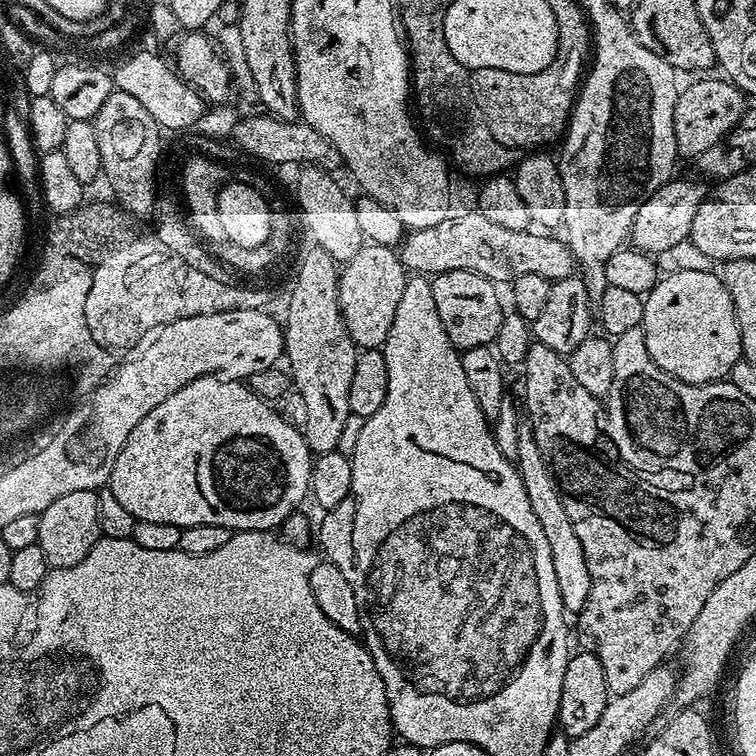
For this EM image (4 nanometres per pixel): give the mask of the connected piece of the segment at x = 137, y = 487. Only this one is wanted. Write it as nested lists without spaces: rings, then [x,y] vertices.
[[[219,375],[203,376],[182,386],[182,390],[174,390],[174,394],[170,394],[166,398],[166,402],[158,402],[158,406],[154,406],[154,410],[150,410],[150,414],[146,414],[146,418],[142,418],[142,422],[138,422],[138,426],[134,426],[130,438],[126,438],[126,446],[122,446],[122,450],[114,462],[110,491],[114,494],[114,498],[118,498],[118,502],[122,502],[122,506],[126,510],[130,510],[130,514],[136,520],[170,522],[170,526],[178,526],[181,529],[213,524],[227,528],[233,534],[237,532],[272,532],[283,525],[284,520],[295,513],[300,508],[299,504],[309,495],[308,483],[314,459],[314,453],[309,450],[304,441],[303,431],[297,425],[295,428],[286,417],[279,416],[272,408],[275,407],[252,392],[247,383],[221,378]]]

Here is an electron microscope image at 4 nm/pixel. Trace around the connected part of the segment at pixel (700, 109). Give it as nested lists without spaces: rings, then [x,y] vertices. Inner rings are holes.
[[[700,80],[688,87],[684,86],[675,100],[674,136],[679,157],[694,160],[698,154],[710,149],[725,139],[743,119],[746,111],[746,98],[731,81]]]

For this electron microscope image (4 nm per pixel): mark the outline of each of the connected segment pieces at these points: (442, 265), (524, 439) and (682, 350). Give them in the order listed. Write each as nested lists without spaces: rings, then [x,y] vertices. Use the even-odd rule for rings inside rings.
[[[478,210],[464,212],[461,216],[449,215],[433,228],[413,231],[401,241],[397,256],[406,270],[416,274],[435,274],[446,270],[470,270],[482,274],[482,278],[497,286],[511,285],[512,281],[525,274],[542,274],[547,280],[561,280],[573,275],[572,252],[563,239],[556,240],[552,234],[541,234],[536,230],[519,232],[506,230],[490,222]]]
[[[524,426],[520,429],[518,458],[514,463],[520,472],[522,486],[526,486],[530,510],[534,510],[538,523],[546,534],[546,542],[550,546],[550,559],[554,561],[554,578],[558,578],[558,594],[562,594],[565,613],[579,614],[586,606],[586,598],[590,598],[590,570],[586,566],[586,554],[582,550],[582,542],[578,542],[574,522],[570,522],[570,514],[566,514],[566,506],[562,506],[562,494],[556,485],[554,474],[546,458],[542,458],[538,442],[534,442],[531,427]]]
[[[682,270],[669,272],[656,281],[652,291],[644,296],[644,323],[646,334],[646,350],[650,350],[650,358],[666,370],[674,378],[691,384],[713,384],[716,380],[725,379],[732,367],[740,359],[742,342],[738,334],[738,318],[734,318],[734,302],[730,302],[730,294],[726,294],[724,281],[715,271]]]

